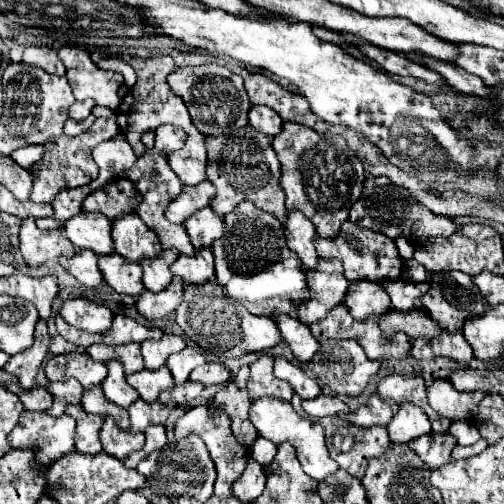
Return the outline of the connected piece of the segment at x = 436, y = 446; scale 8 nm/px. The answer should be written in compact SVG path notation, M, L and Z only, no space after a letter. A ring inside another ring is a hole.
M429 433L421 439L413 439L409 447L417 453L417 457L431 469L439 469L441 465L449 463L451 451L455 447L455 439L449 433Z

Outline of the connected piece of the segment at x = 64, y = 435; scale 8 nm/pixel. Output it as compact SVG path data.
M23 411L7 441L11 447L31 449L35 453L35 463L39 467L47 467L75 451L73 437L75 419L69 415L55 419L43 411Z

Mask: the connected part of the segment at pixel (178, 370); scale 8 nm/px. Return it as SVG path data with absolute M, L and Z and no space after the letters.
M187 345L187 347L185 347L183 351L179 351L179 353L169 355L169 359L167 359L167 367L169 367L169 371L171 371L173 379L175 379L175 385L183 385L183 383L187 381L189 373L191 373L195 367L203 365L203 363L205 363L205 355L199 353L199 351L197 351L195 347L191 347L191 345Z

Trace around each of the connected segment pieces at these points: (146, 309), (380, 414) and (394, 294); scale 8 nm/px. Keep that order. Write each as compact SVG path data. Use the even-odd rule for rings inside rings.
M173 279L173 283L161 293L145 291L143 295L139 295L137 311L145 319L155 321L155 319L175 315L175 309L181 301L183 301L183 283L179 283L179 279Z
M373 393L369 397L367 403L363 403L357 411L353 413L347 413L347 421L357 425L357 427L363 427L363 429L369 429L369 427L375 427L375 425L387 425L389 419L395 415L399 407L395 403L389 403L389 401L381 401L377 393Z
M399 279L395 283L387 283L385 291L391 297L391 305L395 311L411 311L419 307L421 301L421 289L415 283L399 283Z

